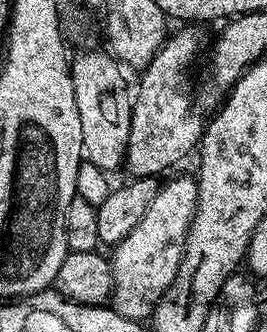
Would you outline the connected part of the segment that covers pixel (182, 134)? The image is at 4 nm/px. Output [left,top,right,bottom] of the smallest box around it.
[126,28,205,178]

